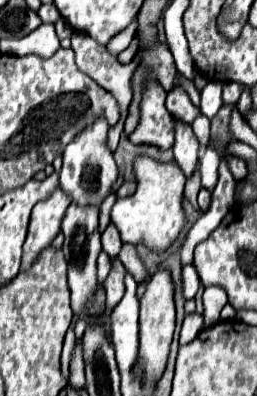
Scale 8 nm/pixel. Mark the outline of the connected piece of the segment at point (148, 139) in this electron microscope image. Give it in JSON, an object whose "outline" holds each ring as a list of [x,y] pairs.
{"outline":[[[146,82],[140,102],[140,122],[130,134],[134,144],[156,144],[170,148],[174,144],[174,118],[166,110],[166,90],[156,82]]]}

